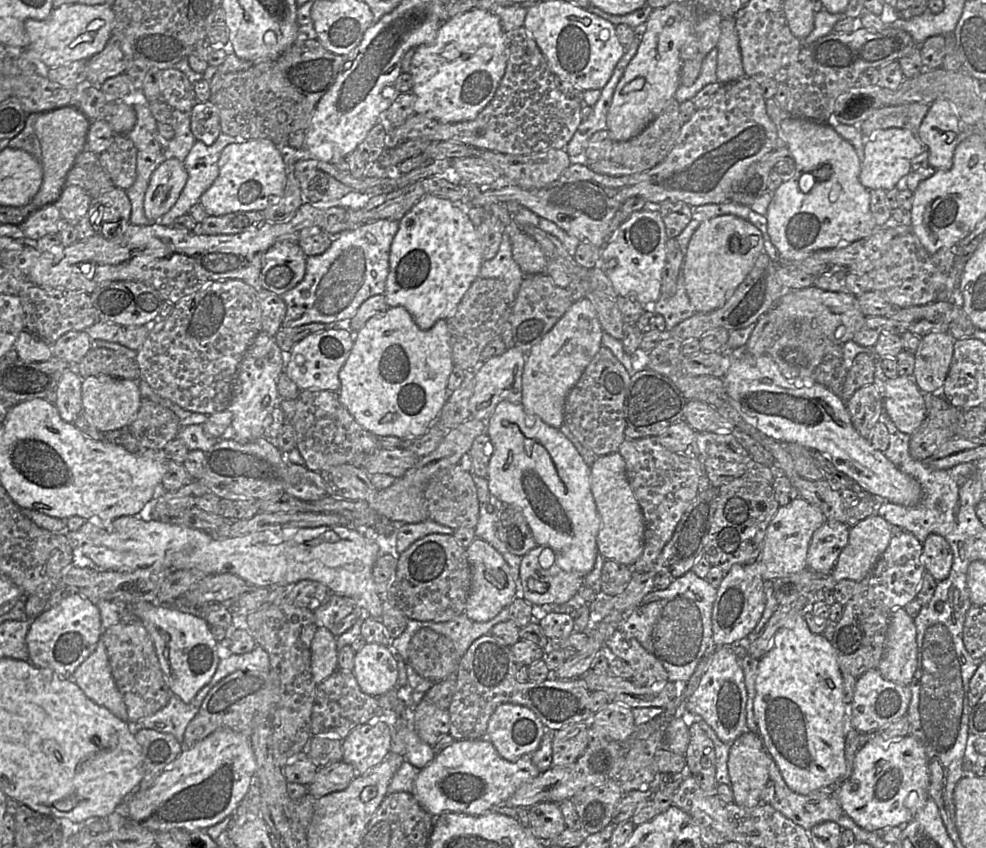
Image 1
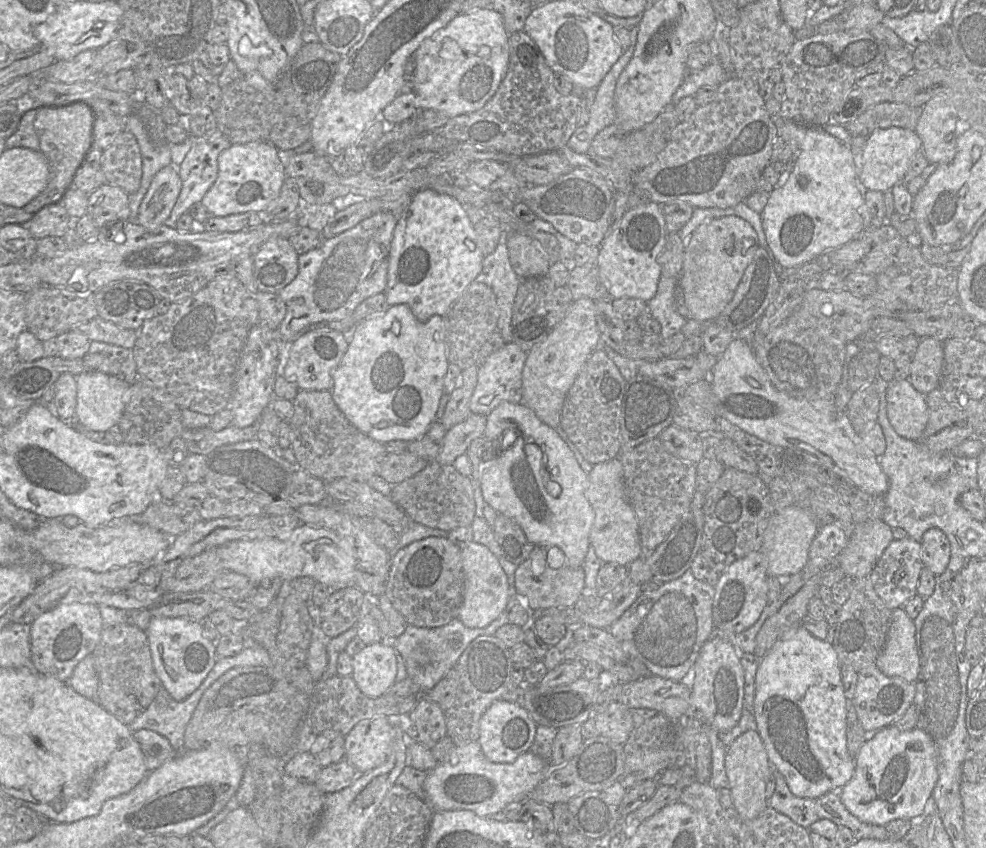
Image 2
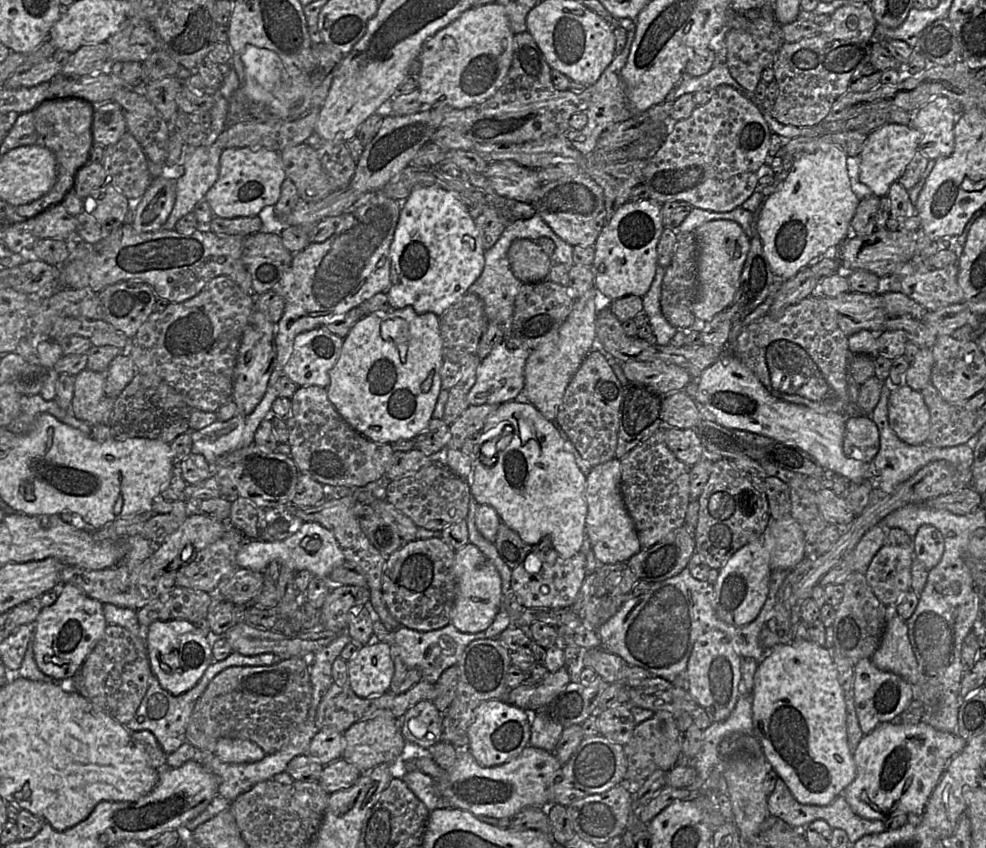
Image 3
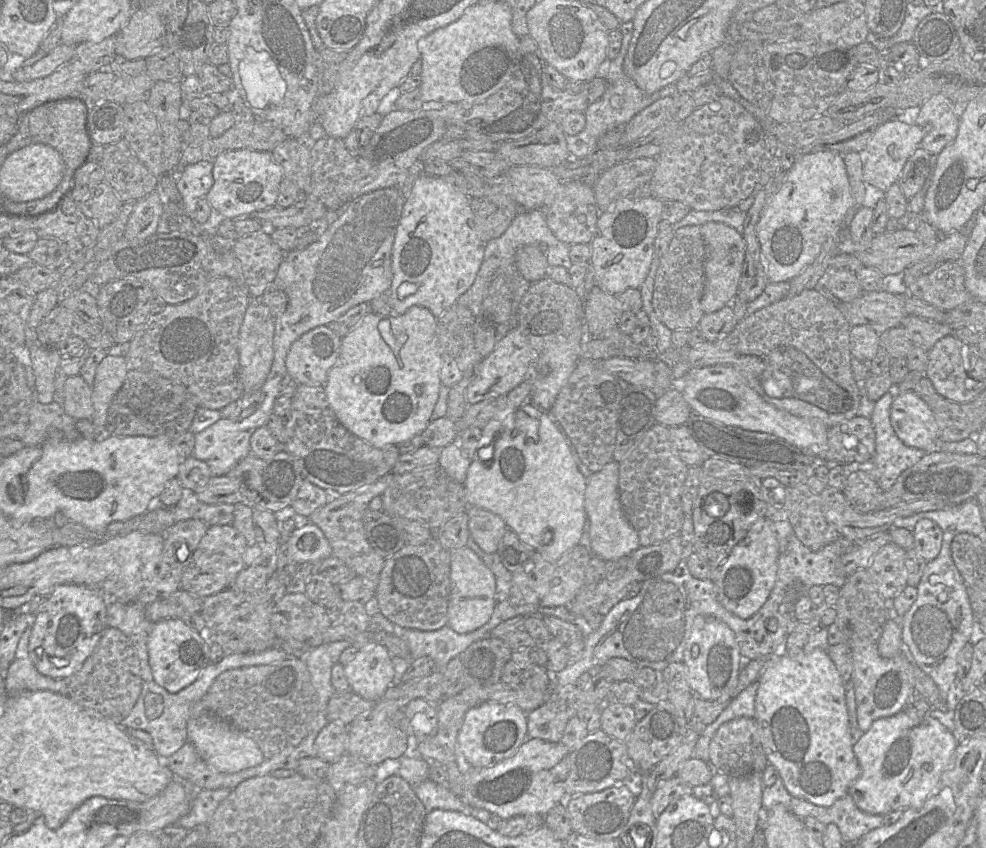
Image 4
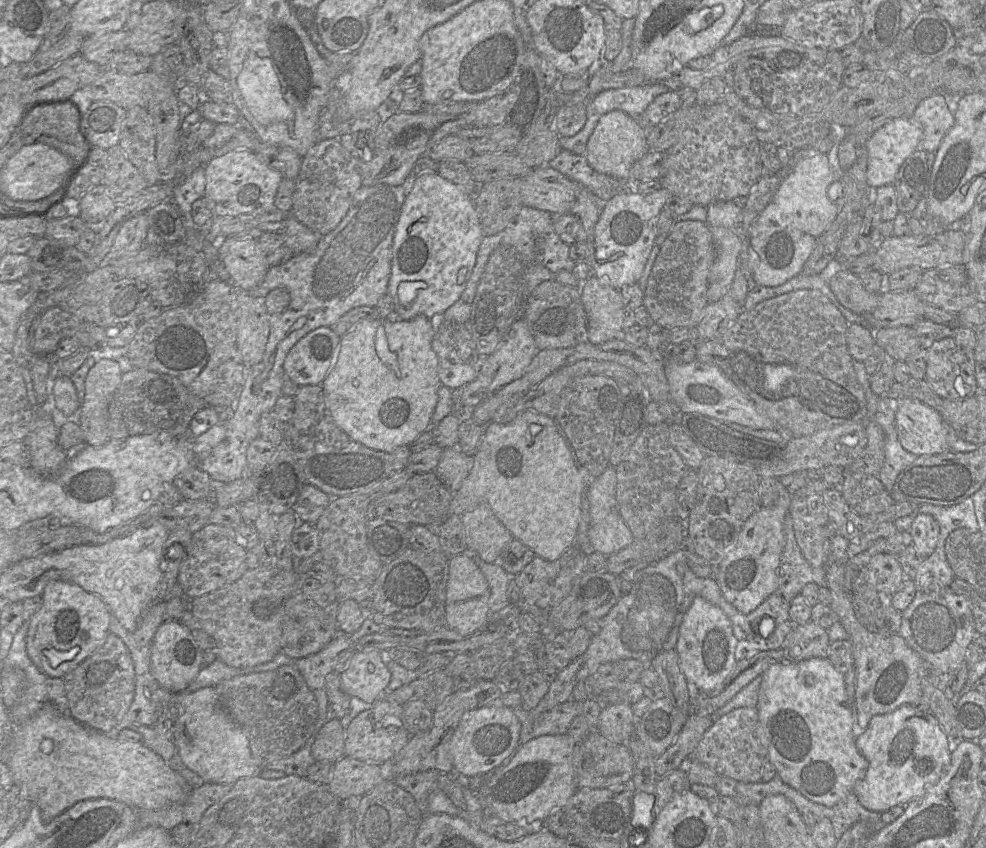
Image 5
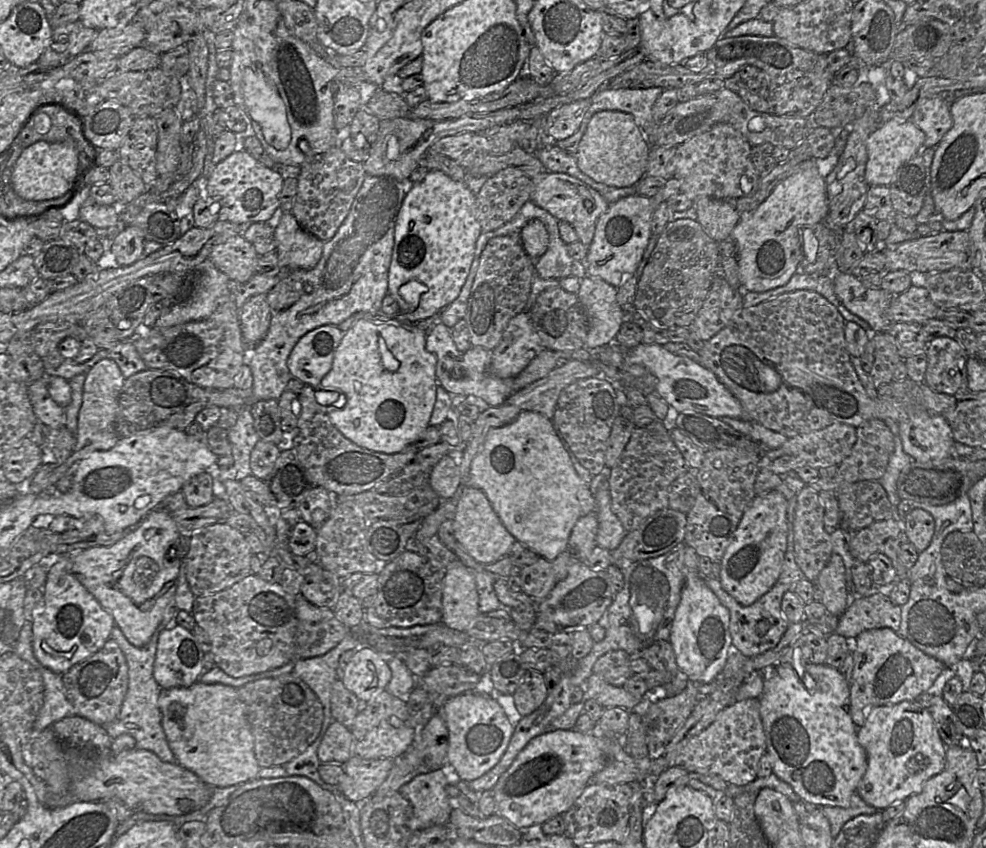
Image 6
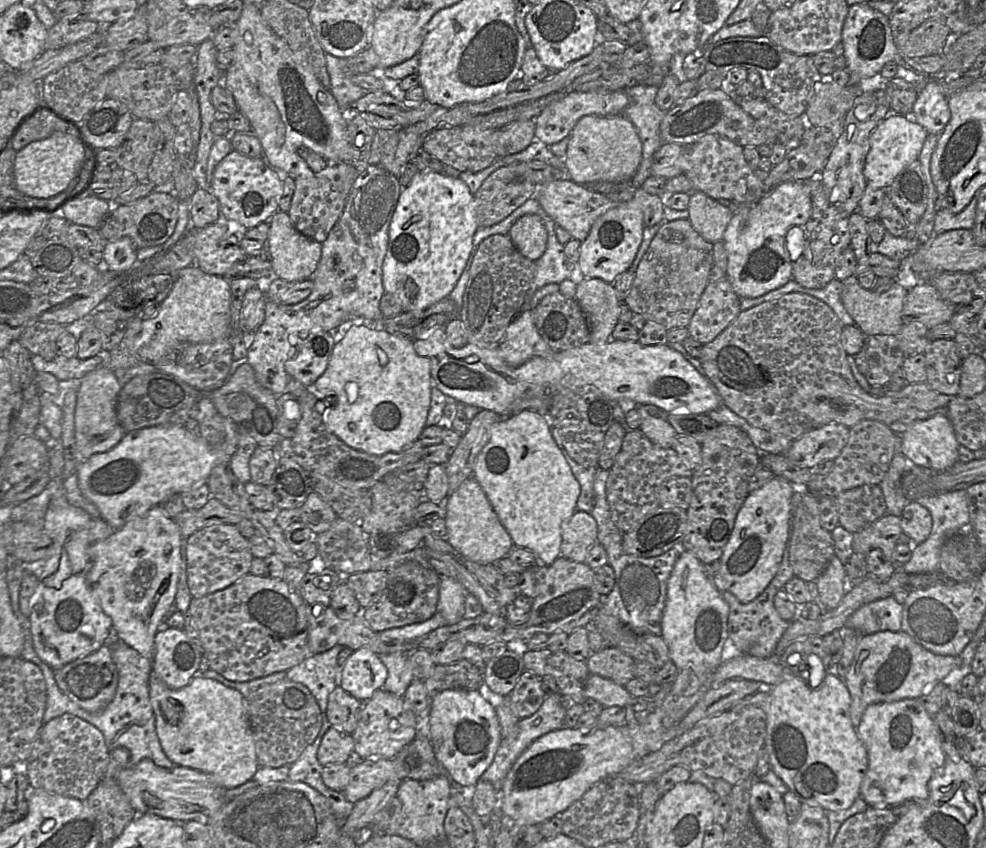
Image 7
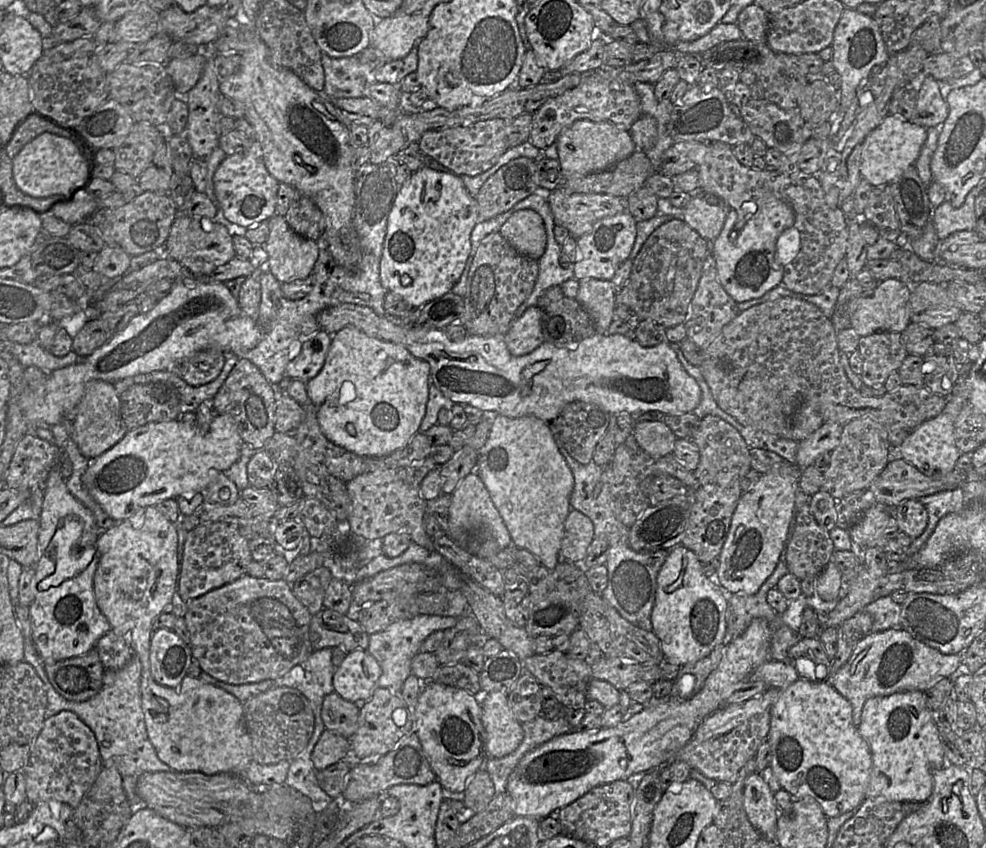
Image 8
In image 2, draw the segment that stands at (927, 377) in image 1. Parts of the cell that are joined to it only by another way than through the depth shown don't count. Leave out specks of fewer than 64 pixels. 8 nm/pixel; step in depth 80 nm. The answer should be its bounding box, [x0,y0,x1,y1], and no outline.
[908,337,943,394]

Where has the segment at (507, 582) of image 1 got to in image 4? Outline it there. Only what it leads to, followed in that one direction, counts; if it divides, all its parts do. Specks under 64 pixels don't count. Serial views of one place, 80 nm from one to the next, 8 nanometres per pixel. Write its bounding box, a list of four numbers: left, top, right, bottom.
[448,546,496,634]

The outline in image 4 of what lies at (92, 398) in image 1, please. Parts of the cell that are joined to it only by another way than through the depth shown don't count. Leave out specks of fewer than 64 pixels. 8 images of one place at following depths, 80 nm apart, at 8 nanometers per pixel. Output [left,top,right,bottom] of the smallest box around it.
[61,374,94,420]

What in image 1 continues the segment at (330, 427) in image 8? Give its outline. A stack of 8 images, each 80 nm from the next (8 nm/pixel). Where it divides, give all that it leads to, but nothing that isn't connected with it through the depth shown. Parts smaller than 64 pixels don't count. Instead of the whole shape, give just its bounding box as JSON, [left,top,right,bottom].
[338,307,453,438]

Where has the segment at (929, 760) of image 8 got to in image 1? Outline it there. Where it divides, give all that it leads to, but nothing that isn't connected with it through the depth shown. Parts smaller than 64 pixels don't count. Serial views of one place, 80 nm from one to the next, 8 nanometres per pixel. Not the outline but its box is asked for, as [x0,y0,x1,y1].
[836,735,930,832]

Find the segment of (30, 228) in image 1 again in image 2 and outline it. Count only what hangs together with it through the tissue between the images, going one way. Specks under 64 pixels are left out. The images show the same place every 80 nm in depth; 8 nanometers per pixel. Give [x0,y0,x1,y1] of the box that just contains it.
[23,203,70,240]

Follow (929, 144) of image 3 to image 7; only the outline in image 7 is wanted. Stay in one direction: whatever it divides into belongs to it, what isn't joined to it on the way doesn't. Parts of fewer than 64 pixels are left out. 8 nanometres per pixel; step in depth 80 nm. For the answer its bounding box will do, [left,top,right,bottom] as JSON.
[910,80,950,135]

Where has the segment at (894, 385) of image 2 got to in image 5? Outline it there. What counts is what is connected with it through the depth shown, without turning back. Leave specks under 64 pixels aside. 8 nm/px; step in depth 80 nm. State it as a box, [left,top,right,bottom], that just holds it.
[896,399,949,456]

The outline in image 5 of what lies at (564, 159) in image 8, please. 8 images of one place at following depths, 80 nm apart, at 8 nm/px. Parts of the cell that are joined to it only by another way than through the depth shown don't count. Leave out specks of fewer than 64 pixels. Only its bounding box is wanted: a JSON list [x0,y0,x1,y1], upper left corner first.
[584,110,649,181]

